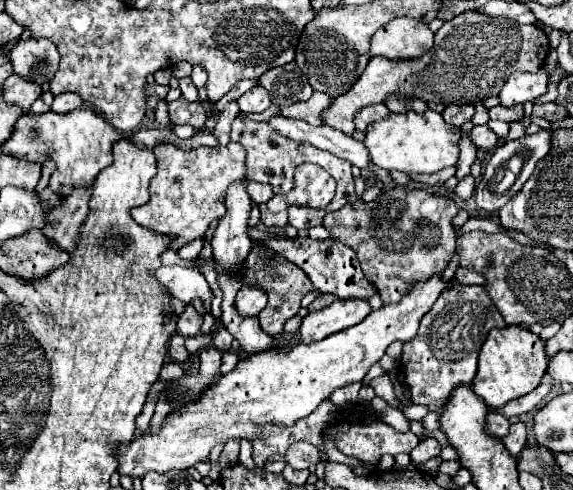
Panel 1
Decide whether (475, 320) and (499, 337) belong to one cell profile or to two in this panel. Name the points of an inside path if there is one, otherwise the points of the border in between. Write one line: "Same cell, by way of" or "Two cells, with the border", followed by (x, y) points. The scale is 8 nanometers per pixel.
Two cells, with the border (471, 386), (477, 374), (480, 350), (490, 330), (507, 325)

